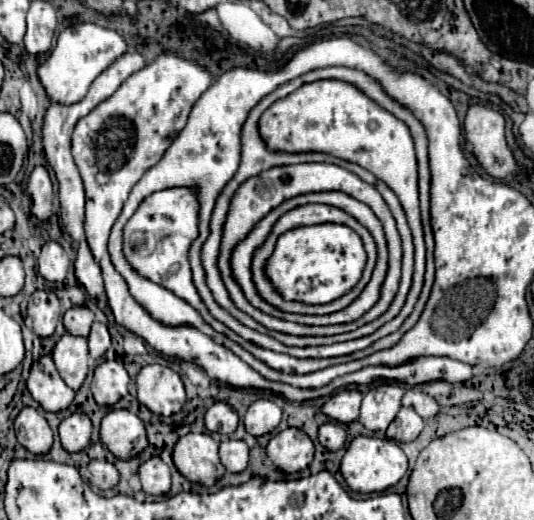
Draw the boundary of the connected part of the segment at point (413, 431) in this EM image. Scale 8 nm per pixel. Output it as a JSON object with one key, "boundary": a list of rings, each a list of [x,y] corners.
{"boundary":[[[402,408],[398,416],[386,430],[386,438],[396,442],[412,442],[424,428],[424,420],[414,412],[414,408]]]}

